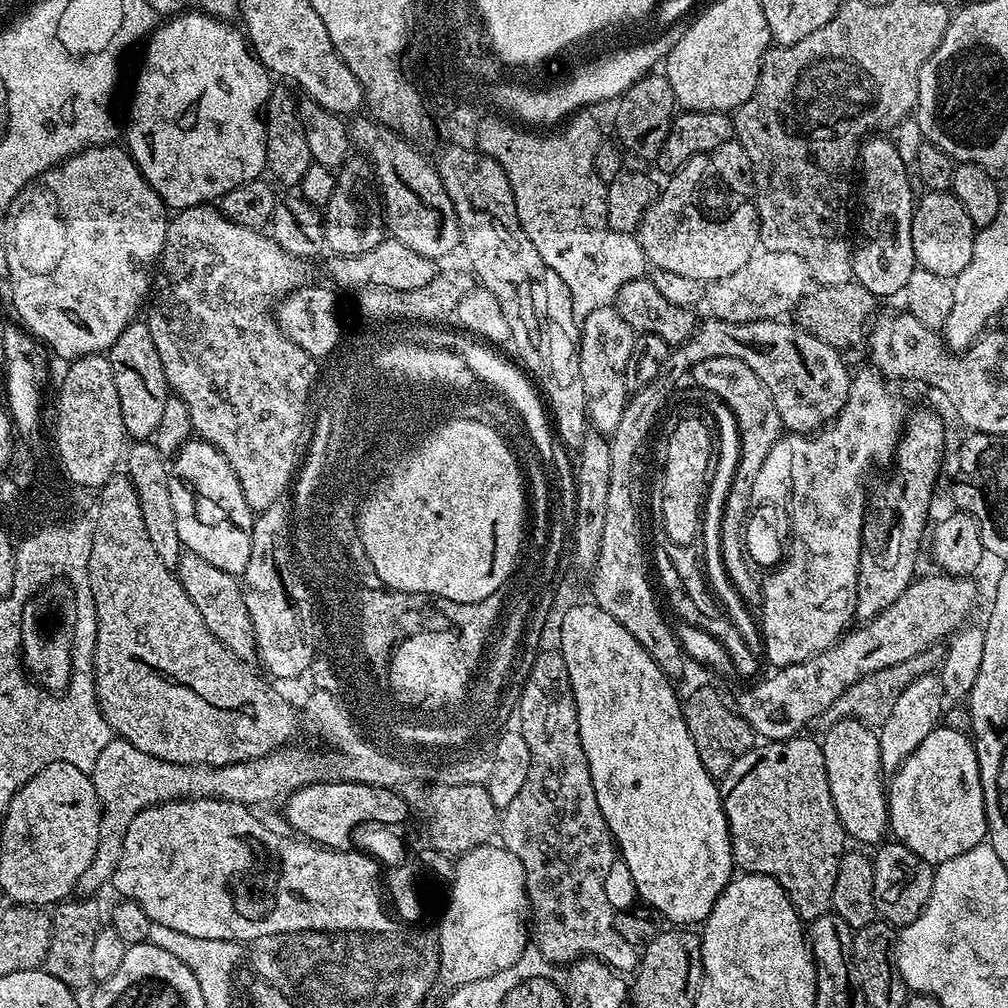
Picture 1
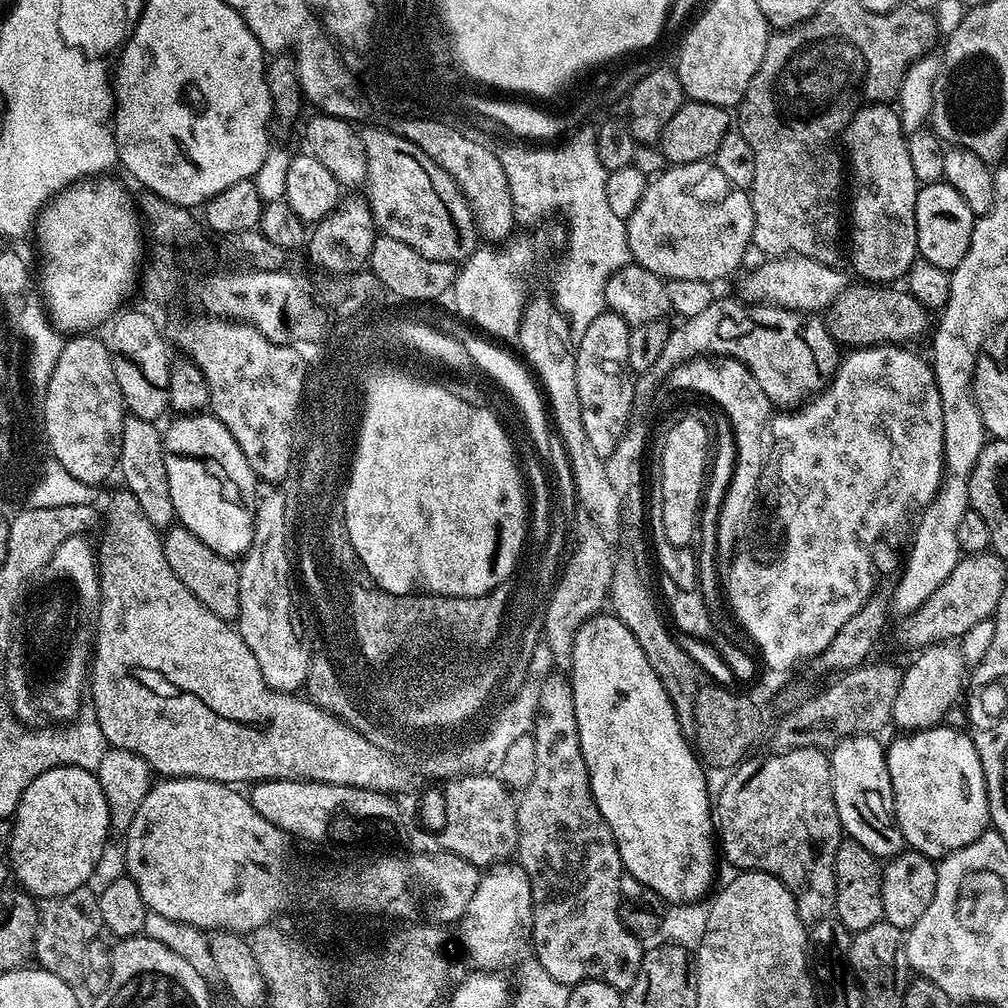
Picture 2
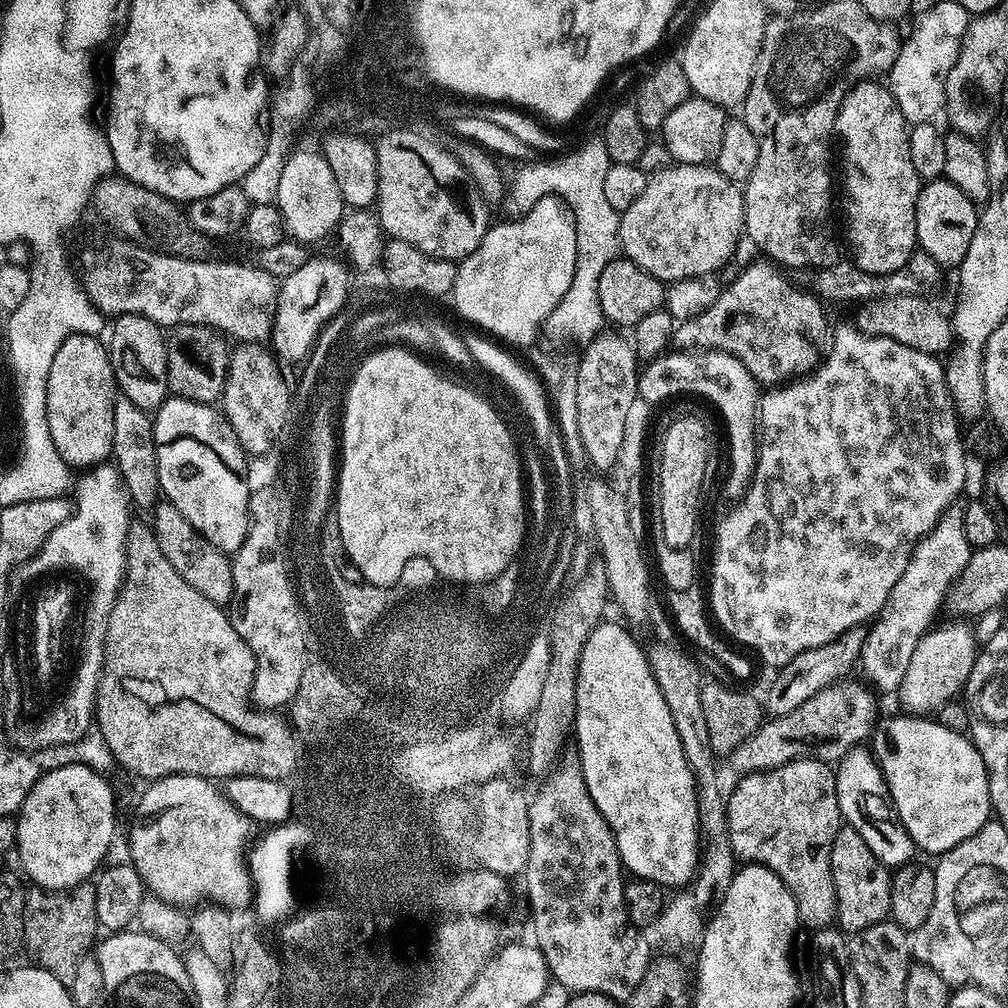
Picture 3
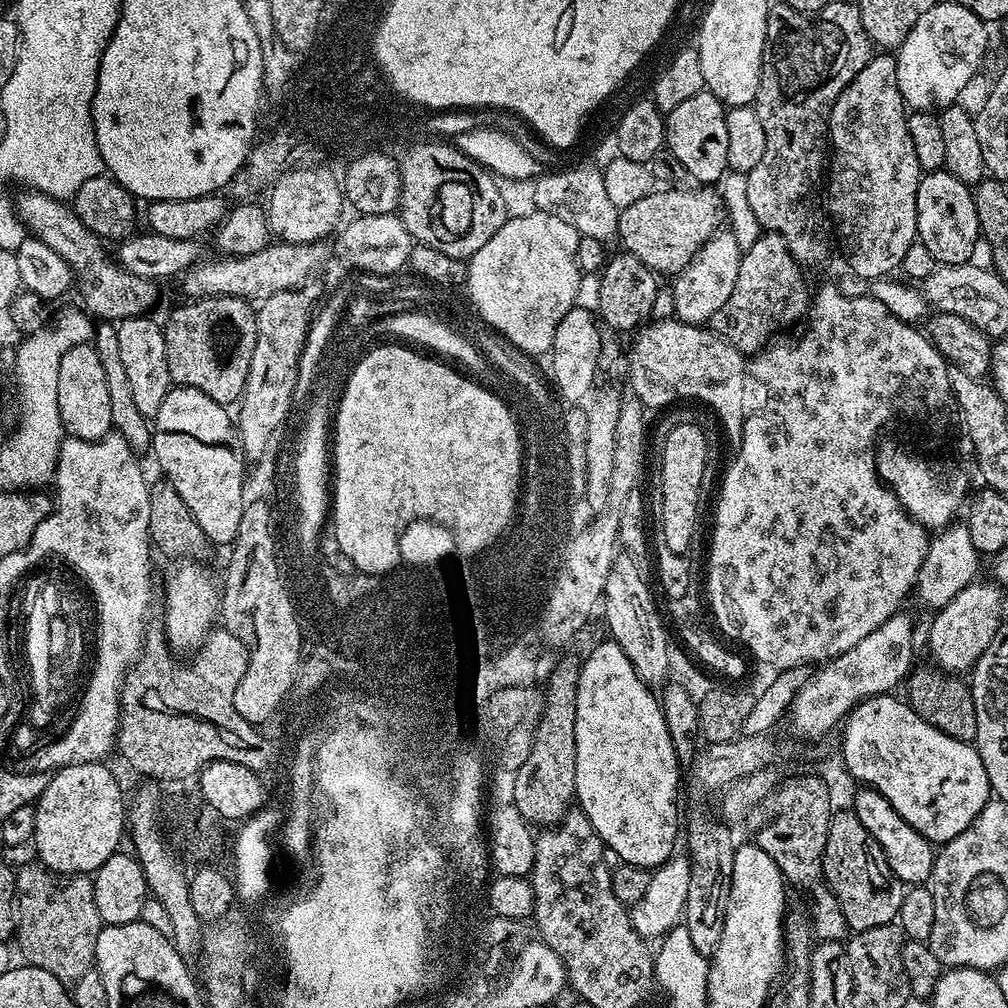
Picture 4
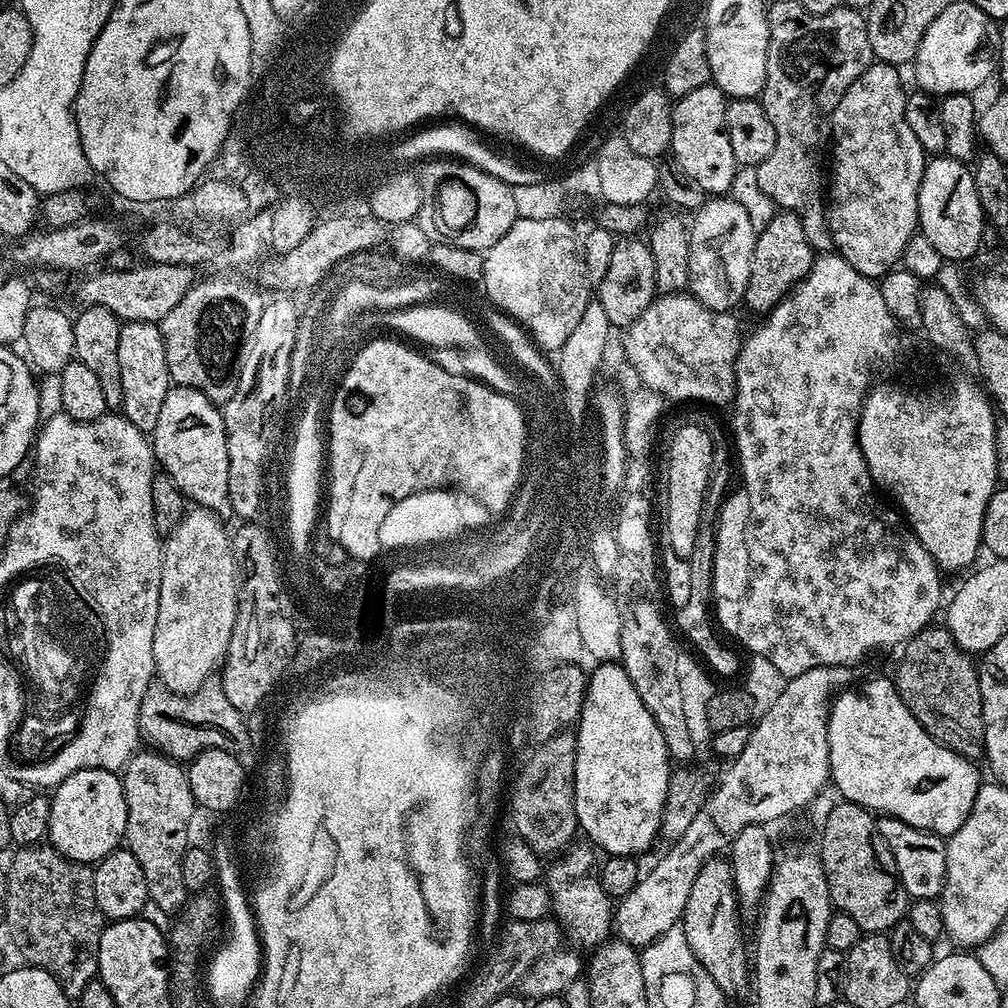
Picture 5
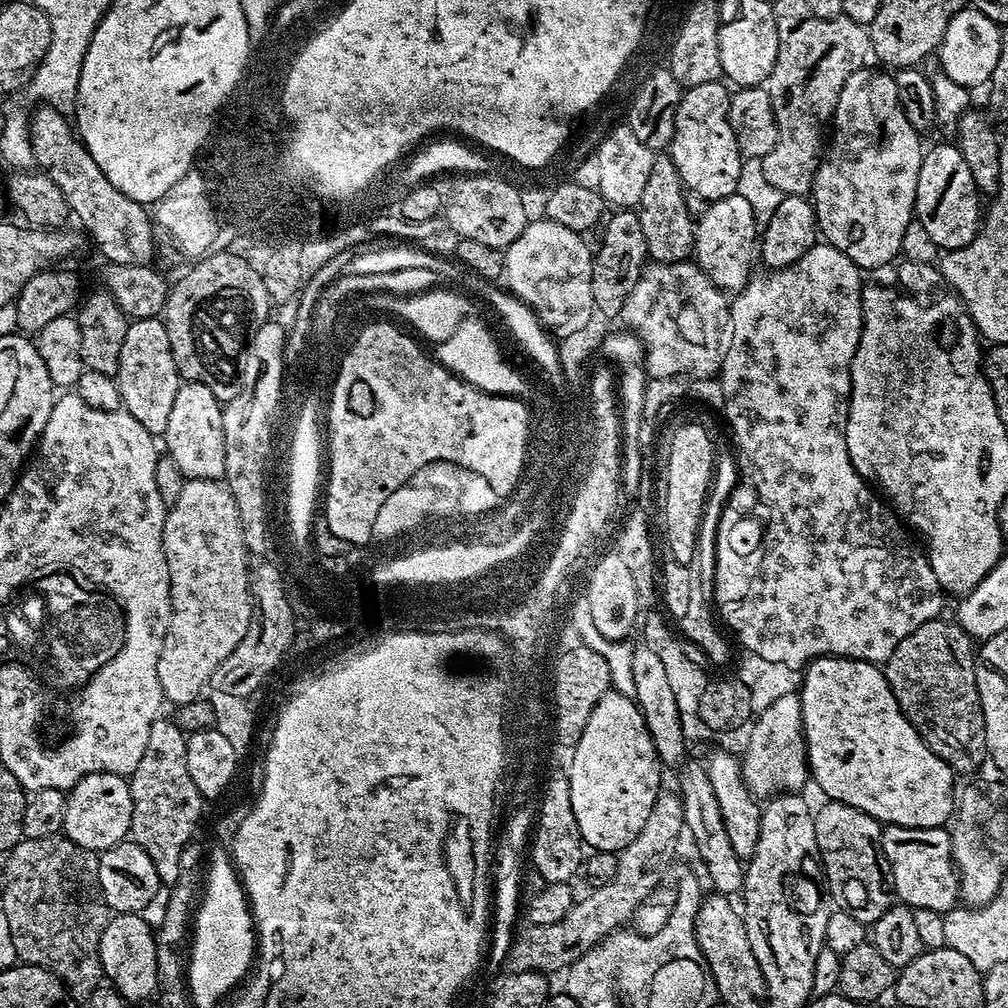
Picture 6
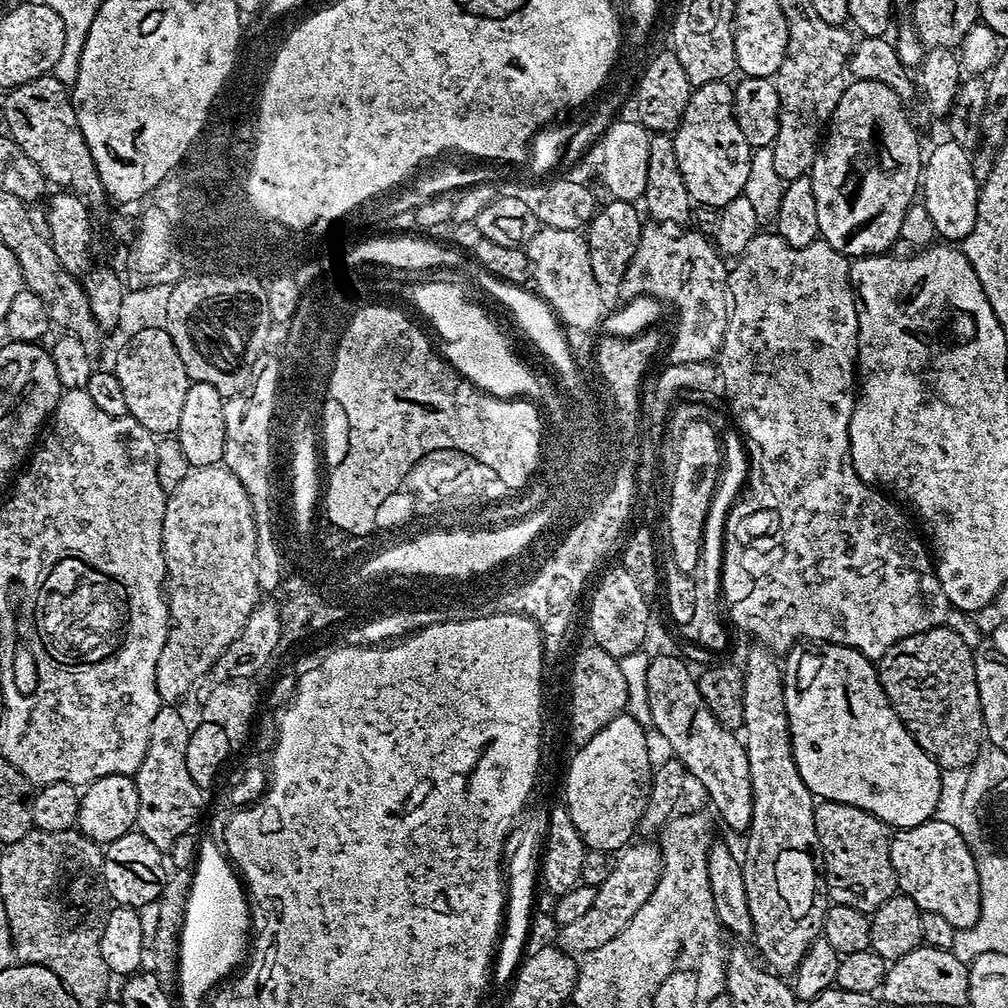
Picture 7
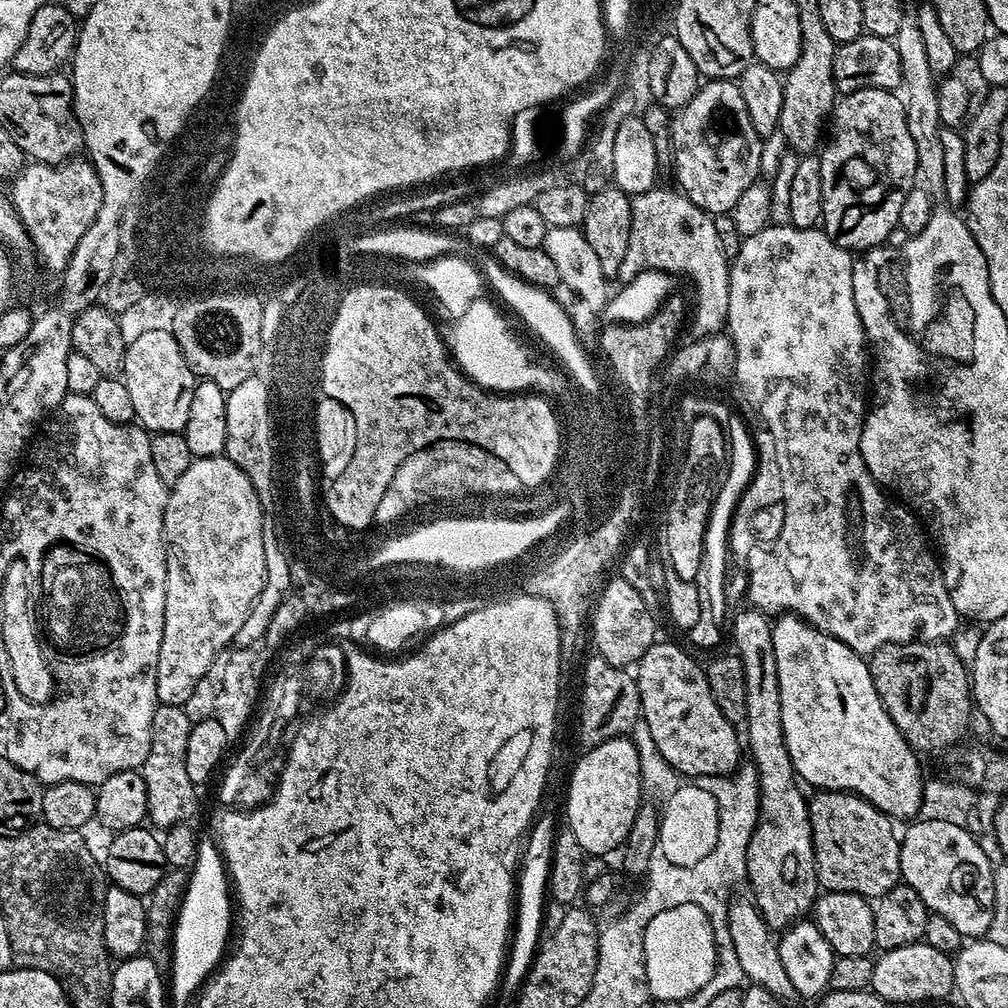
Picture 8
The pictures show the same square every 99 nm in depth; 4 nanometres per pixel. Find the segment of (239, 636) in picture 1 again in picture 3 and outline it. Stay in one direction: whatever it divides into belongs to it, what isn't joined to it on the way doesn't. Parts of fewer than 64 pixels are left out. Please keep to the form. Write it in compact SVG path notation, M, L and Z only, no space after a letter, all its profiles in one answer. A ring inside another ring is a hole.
M161 499L151 509L150 515L150 531L158 542L158 550L166 554L166 562L170 562L170 566L174 566L174 570L178 570L184 581L198 590L198 594L210 598L210 602L221 606L231 605L234 590L231 559L210 542L206 542L206 538L202 538L202 534L198 534L198 530L194 530L194 526L186 522L182 510L178 510L178 506L174 506L169 500Z

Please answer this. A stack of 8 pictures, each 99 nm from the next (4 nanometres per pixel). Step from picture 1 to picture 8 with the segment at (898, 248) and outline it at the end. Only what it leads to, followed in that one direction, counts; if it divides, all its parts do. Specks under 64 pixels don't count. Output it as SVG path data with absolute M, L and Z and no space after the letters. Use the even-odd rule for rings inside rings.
M859 88L853 92L845 92L837 99L830 113L830 132L832 137L823 145L819 153L820 177L822 178L822 227L824 233L838 246L848 249L853 254L863 253L865 250L881 247L887 241L888 235L898 226L898 213L902 210L902 201L906 194L914 187L918 180L916 170L916 151L914 141L910 139L910 130L906 130L906 118L904 117L904 101L895 91L887 88Z

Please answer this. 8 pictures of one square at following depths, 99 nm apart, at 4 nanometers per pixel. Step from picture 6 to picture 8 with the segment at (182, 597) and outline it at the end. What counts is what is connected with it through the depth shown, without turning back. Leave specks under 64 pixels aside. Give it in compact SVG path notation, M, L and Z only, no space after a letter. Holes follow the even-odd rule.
M202 456L193 459L192 465L178 478L178 482L171 485L164 511L164 549L166 550L166 610L164 611L164 625L162 626L162 650L158 650L158 666L156 667L156 698L160 704L178 704L183 706L190 698L191 692L198 685L214 662L215 656L227 649L235 641L238 629L250 614L258 594L264 589L266 578L266 554L263 550L263 508L258 502L258 494L254 486L250 486L250 478L234 466L234 462L227 456Z

